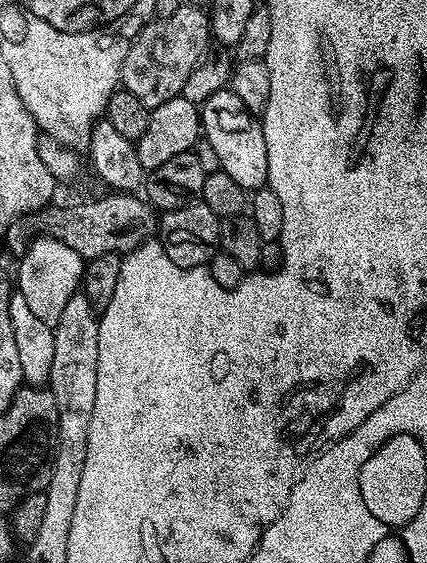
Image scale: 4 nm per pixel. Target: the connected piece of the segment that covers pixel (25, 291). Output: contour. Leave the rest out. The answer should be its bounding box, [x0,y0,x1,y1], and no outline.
[17,236,84,324]

